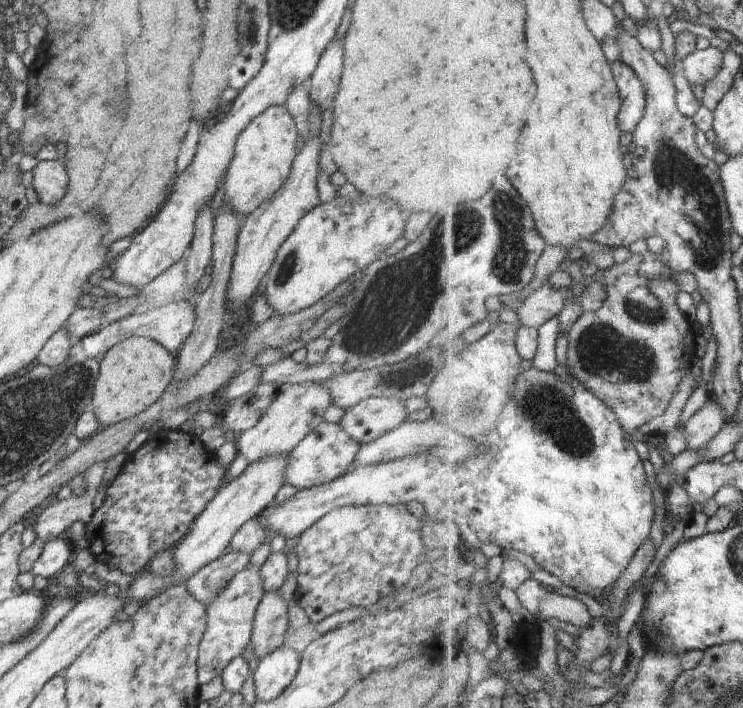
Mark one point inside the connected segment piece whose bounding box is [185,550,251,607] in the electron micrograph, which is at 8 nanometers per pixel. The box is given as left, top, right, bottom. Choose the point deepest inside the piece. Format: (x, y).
(203, 586)

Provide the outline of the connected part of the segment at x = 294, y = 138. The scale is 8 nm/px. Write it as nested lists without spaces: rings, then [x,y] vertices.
[[[287,105],[270,106],[254,118],[236,140],[234,158],[226,173],[222,204],[230,206],[230,210],[234,210],[238,218],[252,216],[256,208],[268,202],[282,188],[292,170],[297,153],[298,133],[286,107]]]

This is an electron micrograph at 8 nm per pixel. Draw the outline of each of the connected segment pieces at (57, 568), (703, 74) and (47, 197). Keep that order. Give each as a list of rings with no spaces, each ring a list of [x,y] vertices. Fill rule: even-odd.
[[[59,537],[44,544],[41,556],[34,562],[31,574],[53,580],[67,566],[75,548],[67,537]]]
[[[716,47],[694,51],[684,60],[685,76],[691,84],[702,84],[706,87],[710,84],[724,64],[724,52]]]
[[[38,161],[33,168],[32,188],[37,193],[38,202],[58,204],[68,190],[68,176],[64,165],[59,161]]]

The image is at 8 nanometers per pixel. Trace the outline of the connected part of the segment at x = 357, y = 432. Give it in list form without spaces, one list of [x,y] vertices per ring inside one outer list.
[[[372,397],[346,409],[338,424],[356,443],[367,444],[410,417],[400,398]]]

